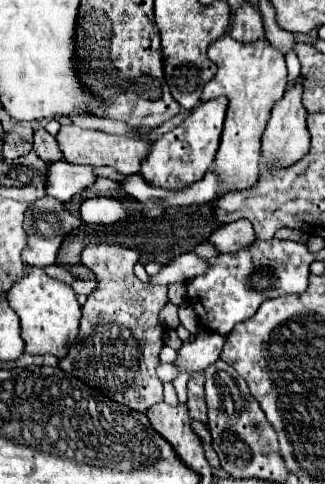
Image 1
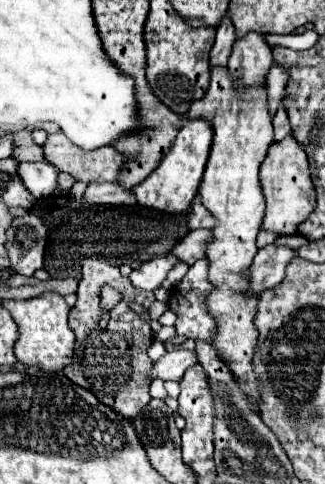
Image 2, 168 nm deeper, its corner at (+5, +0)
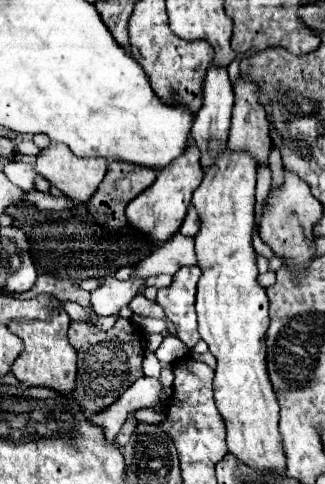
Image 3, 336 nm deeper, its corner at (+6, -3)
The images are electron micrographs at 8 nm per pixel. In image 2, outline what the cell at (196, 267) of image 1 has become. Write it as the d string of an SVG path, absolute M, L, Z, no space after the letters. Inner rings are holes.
M159 257L159 259L151 259L147 263L143 263L139 269L135 269L129 275L129 281L133 287L137 289L147 289L153 291L161 285L161 281L167 277L169 269L173 267L173 261L167 257Z

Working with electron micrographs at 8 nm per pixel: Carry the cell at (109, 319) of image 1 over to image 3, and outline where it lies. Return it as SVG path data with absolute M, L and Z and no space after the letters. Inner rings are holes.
M116 320L114 330L98 330L90 322L70 322L68 340L78 352L78 378L72 396L90 412L104 412L110 404L114 404L124 390L128 390L144 372L144 344L142 330L130 320Z

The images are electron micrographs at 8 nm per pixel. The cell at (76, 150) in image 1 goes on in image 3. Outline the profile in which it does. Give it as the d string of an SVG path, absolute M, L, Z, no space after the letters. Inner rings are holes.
M52 142L48 148L44 148L38 154L38 162L36 162L36 172L40 176L48 178L52 186L56 186L62 194L80 202L90 200L90 196L96 192L96 188L104 180L106 168L108 168L106 158L78 158L72 154L70 148L66 148L66 144L58 144L58 142Z

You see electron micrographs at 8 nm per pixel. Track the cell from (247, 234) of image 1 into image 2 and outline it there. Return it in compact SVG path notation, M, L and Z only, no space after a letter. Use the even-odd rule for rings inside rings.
M195 229L189 231L173 249L171 255L177 257L179 261L193 265L193 261L203 259L205 257L205 245L211 239L211 231L209 229Z

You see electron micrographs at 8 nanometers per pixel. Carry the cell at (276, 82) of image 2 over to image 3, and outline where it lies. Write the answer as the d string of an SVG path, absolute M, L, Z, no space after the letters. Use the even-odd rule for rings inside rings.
M258 166L258 188L256 188L256 202L264 202L264 196L270 192L270 184L272 184L272 172L270 166Z

